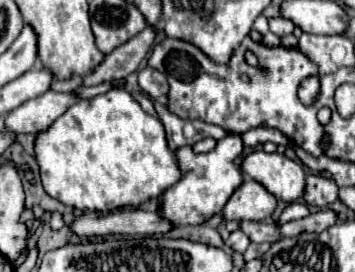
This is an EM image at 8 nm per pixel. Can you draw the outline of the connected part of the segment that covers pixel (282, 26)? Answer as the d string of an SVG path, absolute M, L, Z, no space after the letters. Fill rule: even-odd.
M276 16L276 18L270 18L268 20L268 24L270 24L270 32L274 32L276 36L286 36L286 34L292 34L292 22L288 20L288 18L284 18L284 16Z

